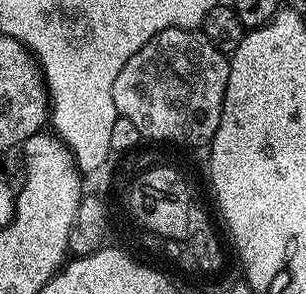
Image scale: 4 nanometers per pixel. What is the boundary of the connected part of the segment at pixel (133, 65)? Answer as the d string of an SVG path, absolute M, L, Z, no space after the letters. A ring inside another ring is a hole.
M165 29L153 37L116 75L112 99L119 117L129 119L143 138L201 146L220 127L230 63L201 31Z

